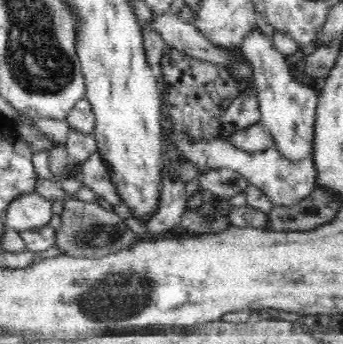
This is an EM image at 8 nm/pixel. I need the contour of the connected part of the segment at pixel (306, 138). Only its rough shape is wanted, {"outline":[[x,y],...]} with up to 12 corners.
{"outline":[[259,29],[241,50],[260,123],[289,161],[311,159],[318,90]]}

